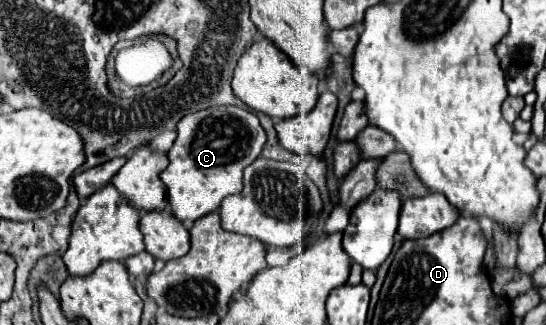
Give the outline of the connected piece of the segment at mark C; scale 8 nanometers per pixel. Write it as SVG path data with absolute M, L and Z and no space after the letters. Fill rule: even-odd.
M236 106L206 108L184 116L178 122L178 136L168 152L170 164L160 172L160 180L168 188L170 212L184 226L216 212L226 196L242 192L242 172L260 156L264 142L266 132L256 114Z

